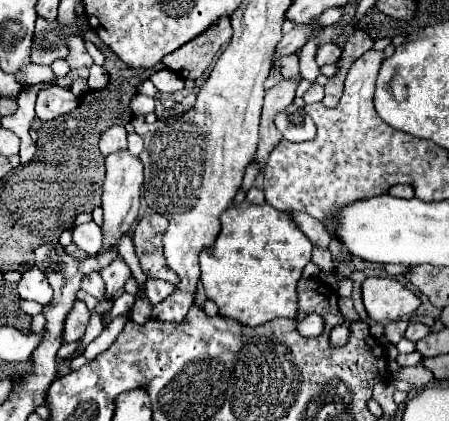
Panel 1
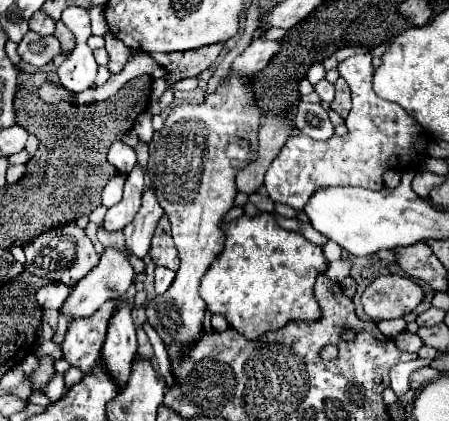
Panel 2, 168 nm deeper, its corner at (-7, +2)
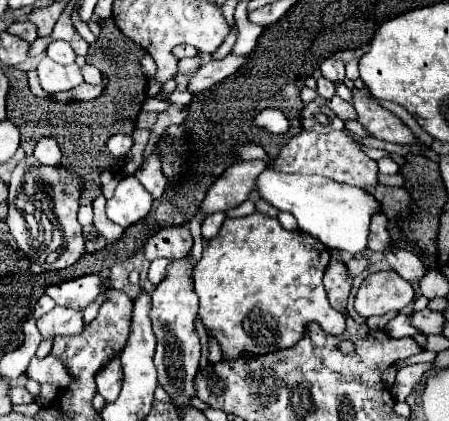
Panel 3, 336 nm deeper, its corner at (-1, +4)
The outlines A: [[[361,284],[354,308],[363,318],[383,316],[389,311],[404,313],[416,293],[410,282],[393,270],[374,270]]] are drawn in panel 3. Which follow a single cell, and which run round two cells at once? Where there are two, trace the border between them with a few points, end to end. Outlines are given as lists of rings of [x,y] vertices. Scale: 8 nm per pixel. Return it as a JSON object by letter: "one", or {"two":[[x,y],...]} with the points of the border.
{"A":"one"}

